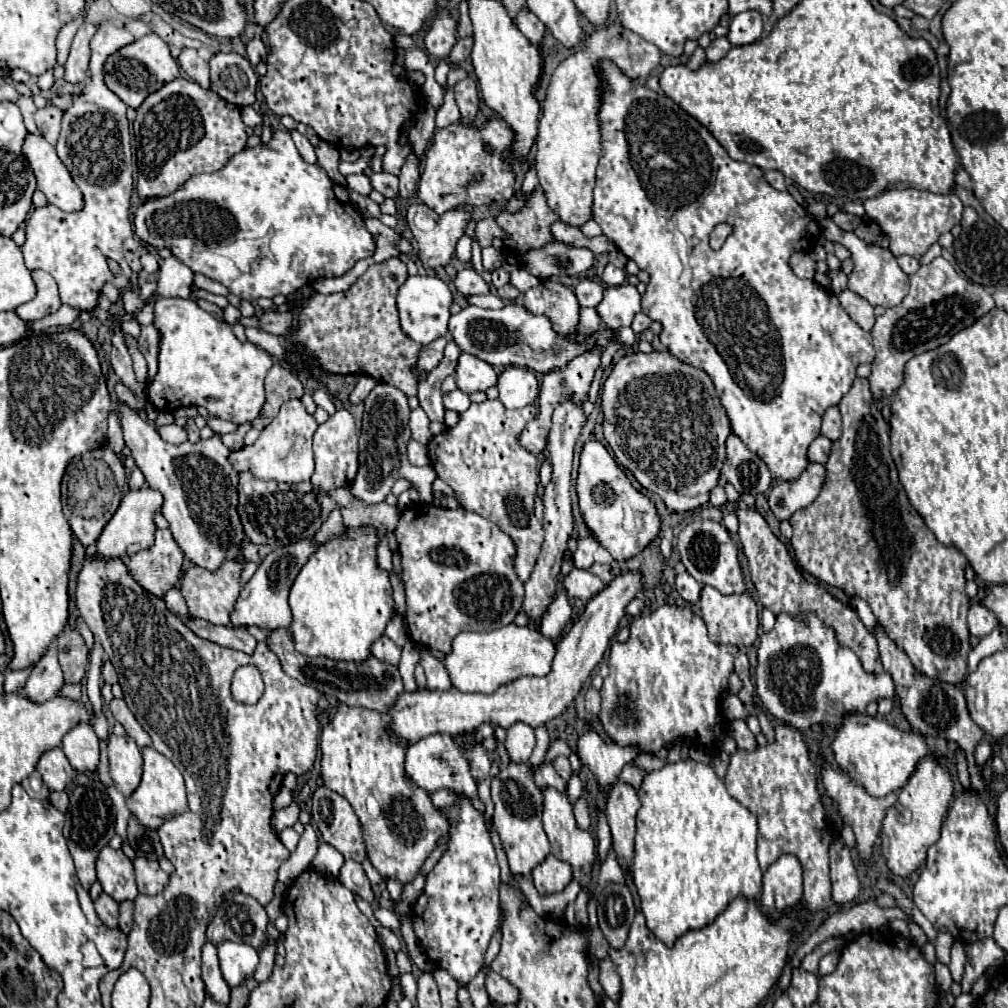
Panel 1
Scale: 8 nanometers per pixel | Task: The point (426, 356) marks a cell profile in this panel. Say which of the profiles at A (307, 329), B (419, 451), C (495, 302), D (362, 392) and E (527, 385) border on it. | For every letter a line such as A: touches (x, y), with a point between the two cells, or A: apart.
A: touches (415, 363)
B: apart
C: apart
D: apart
E: apart

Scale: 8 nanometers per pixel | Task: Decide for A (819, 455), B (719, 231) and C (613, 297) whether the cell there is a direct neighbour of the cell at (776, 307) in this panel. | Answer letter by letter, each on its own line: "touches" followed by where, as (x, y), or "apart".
A: touches (809, 447)
B: touches (725, 239)
C: touches (640, 303)

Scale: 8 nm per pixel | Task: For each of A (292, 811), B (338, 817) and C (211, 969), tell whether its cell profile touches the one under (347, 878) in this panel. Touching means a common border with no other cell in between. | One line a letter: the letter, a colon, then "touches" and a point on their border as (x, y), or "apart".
A: apart
B: touches (354, 860)
C: apart

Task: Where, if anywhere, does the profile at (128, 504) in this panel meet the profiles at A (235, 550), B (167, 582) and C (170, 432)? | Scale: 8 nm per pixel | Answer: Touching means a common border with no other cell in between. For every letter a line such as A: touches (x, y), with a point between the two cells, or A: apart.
A: touches (159, 492)
B: touches (144, 548)
C: apart

